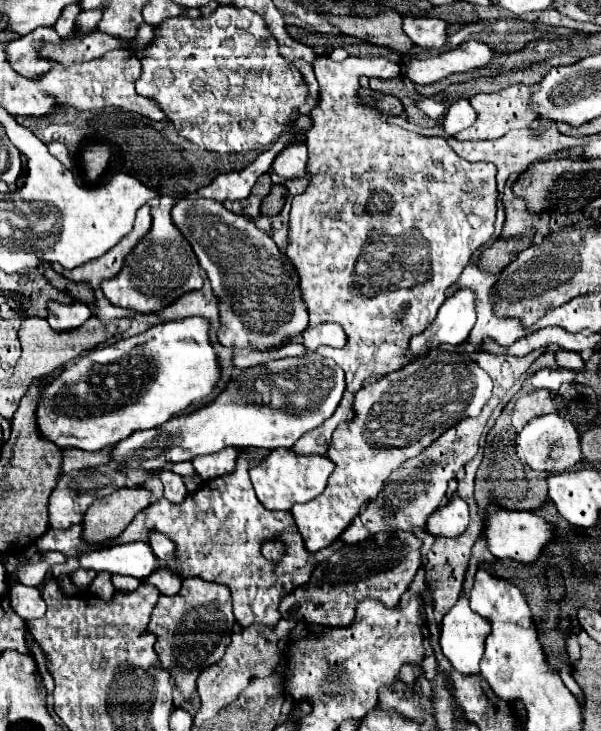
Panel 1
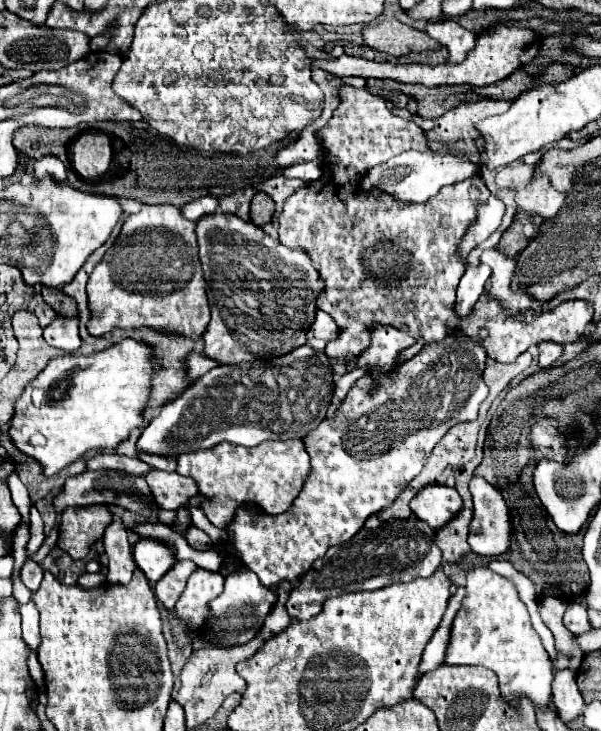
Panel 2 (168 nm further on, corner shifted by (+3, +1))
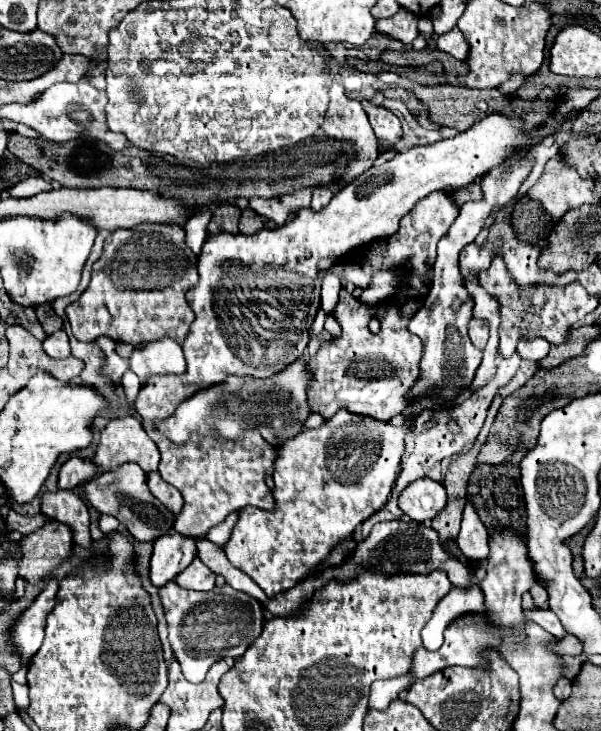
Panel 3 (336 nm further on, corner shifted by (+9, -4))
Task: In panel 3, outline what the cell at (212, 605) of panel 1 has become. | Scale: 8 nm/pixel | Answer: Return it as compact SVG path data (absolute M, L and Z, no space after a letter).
M197 557L179 577L175 577L175 583L183 589L193 589L193 591L211 591L215 587L215 573L201 563Z

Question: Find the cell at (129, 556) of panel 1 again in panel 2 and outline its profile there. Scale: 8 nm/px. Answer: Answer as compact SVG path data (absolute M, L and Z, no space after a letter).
M141 538L133 546L131 560L135 562L139 570L145 572L149 582L157 582L175 564L173 552L167 546L163 546L161 542L149 540L149 538Z

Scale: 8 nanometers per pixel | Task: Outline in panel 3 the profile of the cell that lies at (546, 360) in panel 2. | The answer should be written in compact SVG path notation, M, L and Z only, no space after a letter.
M521 339L517 343L517 353L521 355L521 359L541 361L549 353L549 343L545 339Z

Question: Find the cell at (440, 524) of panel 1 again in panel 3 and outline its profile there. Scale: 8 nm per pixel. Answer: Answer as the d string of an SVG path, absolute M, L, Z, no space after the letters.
M423 477L407 485L407 489L399 495L399 507L411 519L425 523L431 521L447 503L447 495L441 483Z

